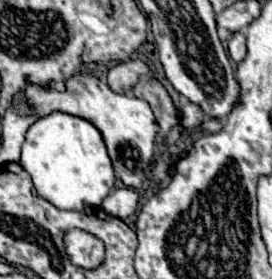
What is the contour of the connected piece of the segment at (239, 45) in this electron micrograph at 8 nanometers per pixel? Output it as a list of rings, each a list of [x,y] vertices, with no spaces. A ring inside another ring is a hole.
[[[242,31],[232,33],[232,37],[228,41],[228,53],[236,63],[240,63],[246,57],[246,35]]]

